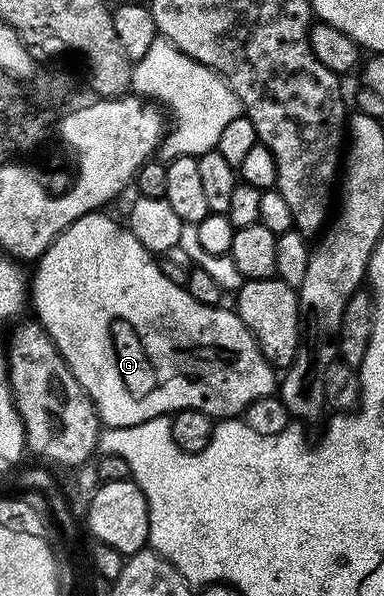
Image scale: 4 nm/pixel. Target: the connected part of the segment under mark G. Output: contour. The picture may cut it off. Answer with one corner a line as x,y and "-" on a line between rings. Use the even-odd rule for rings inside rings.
91,213
80,217
72,225
65,227
60,234
48,245
48,249
37,260
34,271
34,311
37,322
50,334
50,340
58,347
58,351
64,357
70,372
80,381
80,385
88,393
98,410
98,418
106,427
131,427
140,425
144,421
152,421
156,417
167,417
176,411
184,409
196,409
211,417
238,417
245,412
252,401
260,401
260,397
273,395
276,391
275,368
266,360
264,353
258,347
258,342
252,337
252,333
244,325
244,321
238,316
237,310
225,311
225,306
202,304
192,297
181,282
169,279
158,268
159,261
140,243
130,231
129,226
117,223
109,219
106,213

